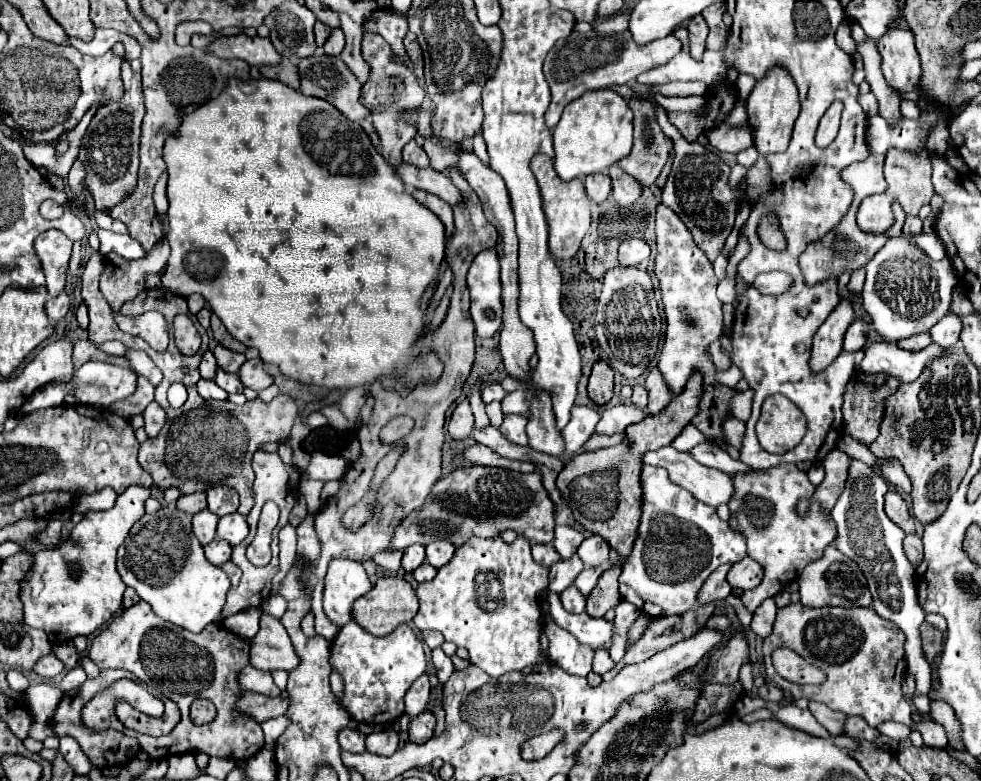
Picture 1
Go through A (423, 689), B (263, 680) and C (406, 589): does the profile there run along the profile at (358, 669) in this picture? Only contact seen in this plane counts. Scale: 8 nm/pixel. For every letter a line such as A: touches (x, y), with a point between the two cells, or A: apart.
A: touches (409, 688)
B: apart
C: touches (374, 634)

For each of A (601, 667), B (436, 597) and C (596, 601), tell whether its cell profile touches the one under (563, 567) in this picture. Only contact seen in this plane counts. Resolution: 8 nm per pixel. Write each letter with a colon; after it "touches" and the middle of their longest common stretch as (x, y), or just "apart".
A: apart
B: touches (548, 579)
C: apart

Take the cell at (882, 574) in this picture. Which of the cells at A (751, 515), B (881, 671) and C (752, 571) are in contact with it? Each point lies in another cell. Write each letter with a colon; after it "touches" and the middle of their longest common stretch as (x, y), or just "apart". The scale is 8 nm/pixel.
A: touches (835, 526)
B: touches (901, 632)
C: apart

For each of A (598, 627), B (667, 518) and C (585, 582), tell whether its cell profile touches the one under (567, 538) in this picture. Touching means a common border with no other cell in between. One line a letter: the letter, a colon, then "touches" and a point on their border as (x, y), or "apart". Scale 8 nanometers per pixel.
A: apart
B: apart
C: apart

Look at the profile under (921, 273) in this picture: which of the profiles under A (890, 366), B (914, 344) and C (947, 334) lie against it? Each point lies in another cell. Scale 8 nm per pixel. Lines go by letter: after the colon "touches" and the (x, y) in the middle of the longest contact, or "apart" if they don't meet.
A: touches (889, 341)
B: touches (911, 335)
C: touches (937, 321)

